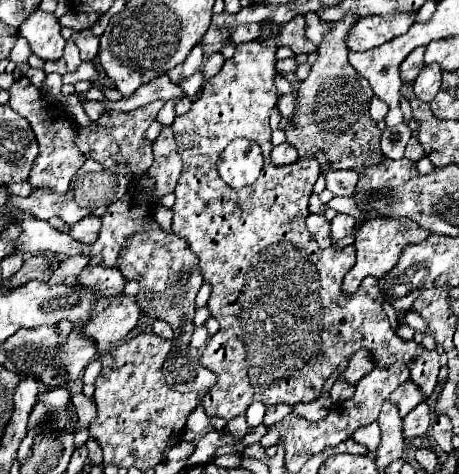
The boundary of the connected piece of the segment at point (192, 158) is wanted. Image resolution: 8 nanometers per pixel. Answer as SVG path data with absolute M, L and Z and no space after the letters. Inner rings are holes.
M258 41L240 43L234 57L224 61L222 69L202 85L198 99L192 101L192 109L186 115L176 117L172 123L178 153L184 161L182 175L174 189L176 203L172 207L172 227L198 257L204 283L212 287L206 307L220 323L220 331L208 339L200 357L200 365L216 373L216 385L202 399L202 407L206 415L230 421L244 415L248 405L254 401L262 401L266 407L276 403L310 403L321 394L332 371L336 371L346 357L364 347L372 353L372 359L380 369L394 365L396 361L404 361L410 369L410 381L420 387L424 401L428 401L438 381L438 351L428 351L416 341L404 341L394 333L386 313L382 311L376 278L366 277L356 293L346 295L342 291L342 279L354 265L354 245L346 245L344 253L338 253L336 249L320 249L304 225L304 219L308 217L308 197L312 195L312 187L320 175L318 161L314 157L304 157L282 167L272 165L270 161L272 143L268 117L270 109L278 101L274 87L274 53L276 47L272 41L268 47L260 47ZM234 137L248 137L262 147L264 167L260 183L232 189L218 175L218 157Z

